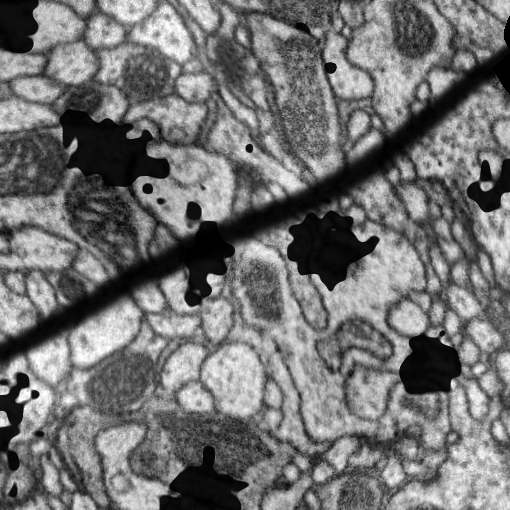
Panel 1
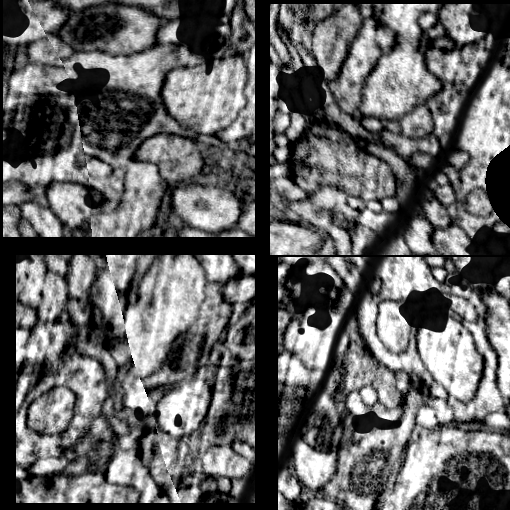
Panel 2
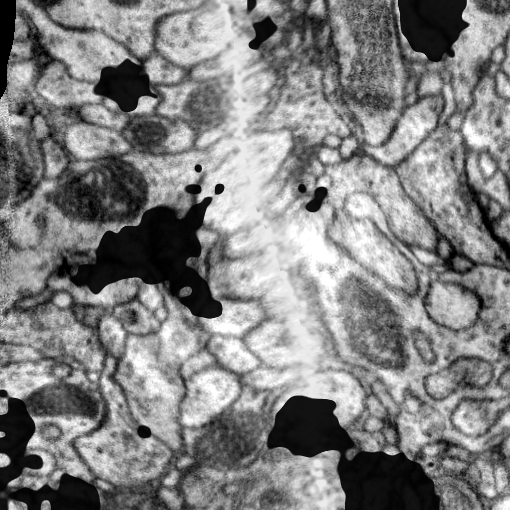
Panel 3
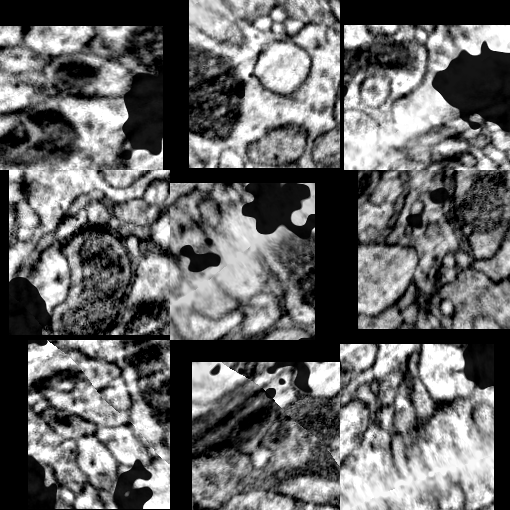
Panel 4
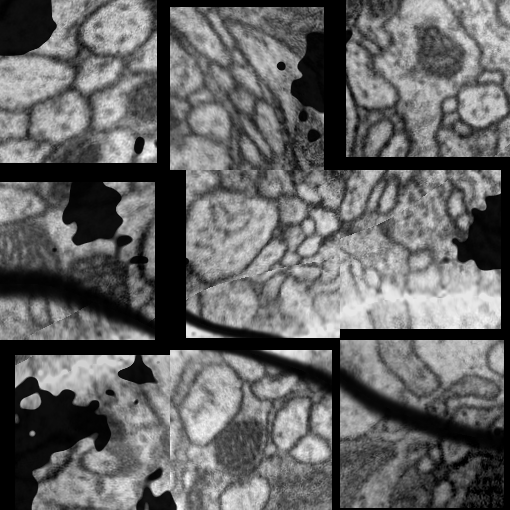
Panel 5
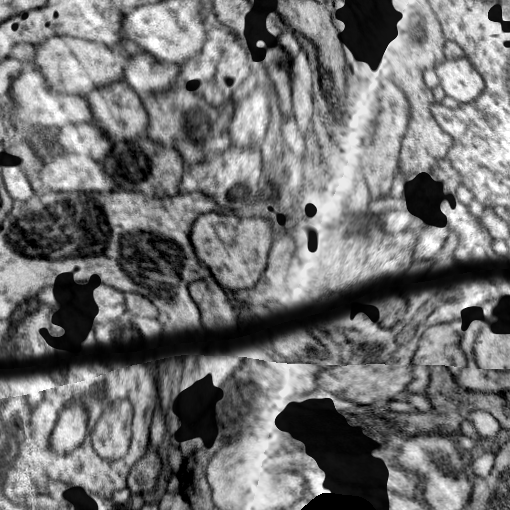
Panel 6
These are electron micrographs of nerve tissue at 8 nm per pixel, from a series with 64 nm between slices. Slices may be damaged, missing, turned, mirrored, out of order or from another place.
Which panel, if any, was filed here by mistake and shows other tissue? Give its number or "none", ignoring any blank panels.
none

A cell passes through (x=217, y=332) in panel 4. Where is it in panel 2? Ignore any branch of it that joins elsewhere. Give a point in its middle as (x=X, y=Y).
(x=244, y=289)

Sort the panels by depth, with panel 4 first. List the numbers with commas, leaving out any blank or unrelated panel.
4, 3, 1, 5, 6, 2

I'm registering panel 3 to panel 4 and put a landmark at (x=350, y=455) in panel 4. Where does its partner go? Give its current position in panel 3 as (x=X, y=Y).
(x=415, y=153)

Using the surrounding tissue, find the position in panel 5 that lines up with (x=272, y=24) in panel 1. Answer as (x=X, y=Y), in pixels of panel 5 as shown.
(x=267, y=44)

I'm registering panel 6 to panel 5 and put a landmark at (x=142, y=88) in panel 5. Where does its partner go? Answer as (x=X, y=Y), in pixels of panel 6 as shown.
(x=185, y=111)

